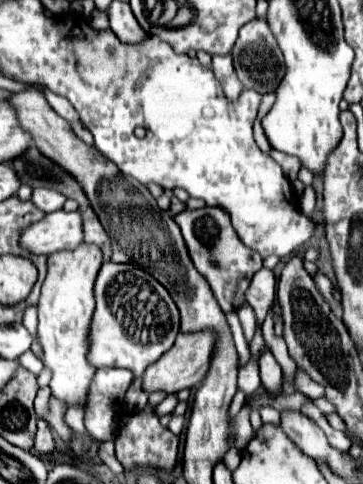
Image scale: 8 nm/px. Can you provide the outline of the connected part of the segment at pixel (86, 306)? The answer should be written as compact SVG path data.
M88 243L72 251L58 251L48 257L48 275L38 301L38 341L42 345L44 367L52 371L52 395L68 407L88 405L90 383L96 367L90 365L86 353L90 349L90 323L94 313L94 281L102 265L102 251Z

